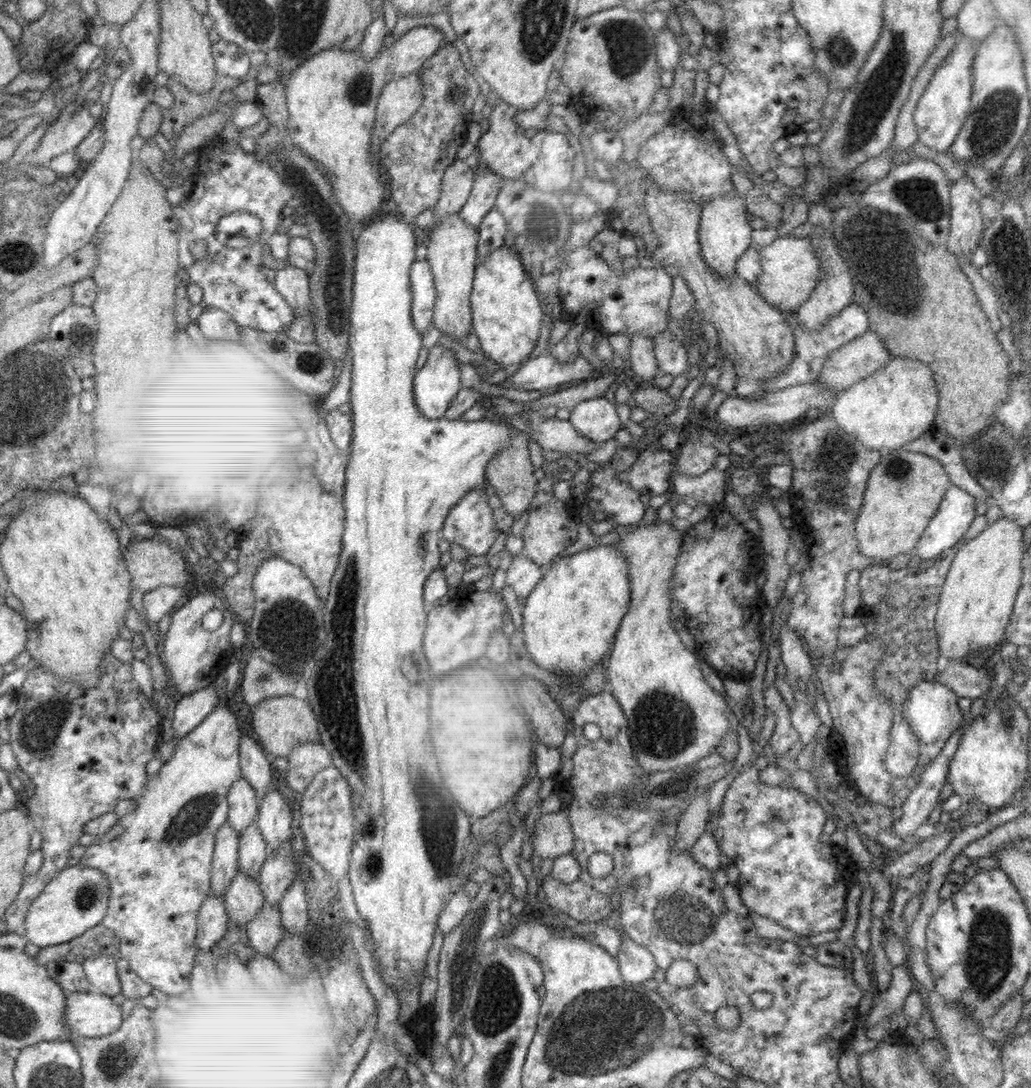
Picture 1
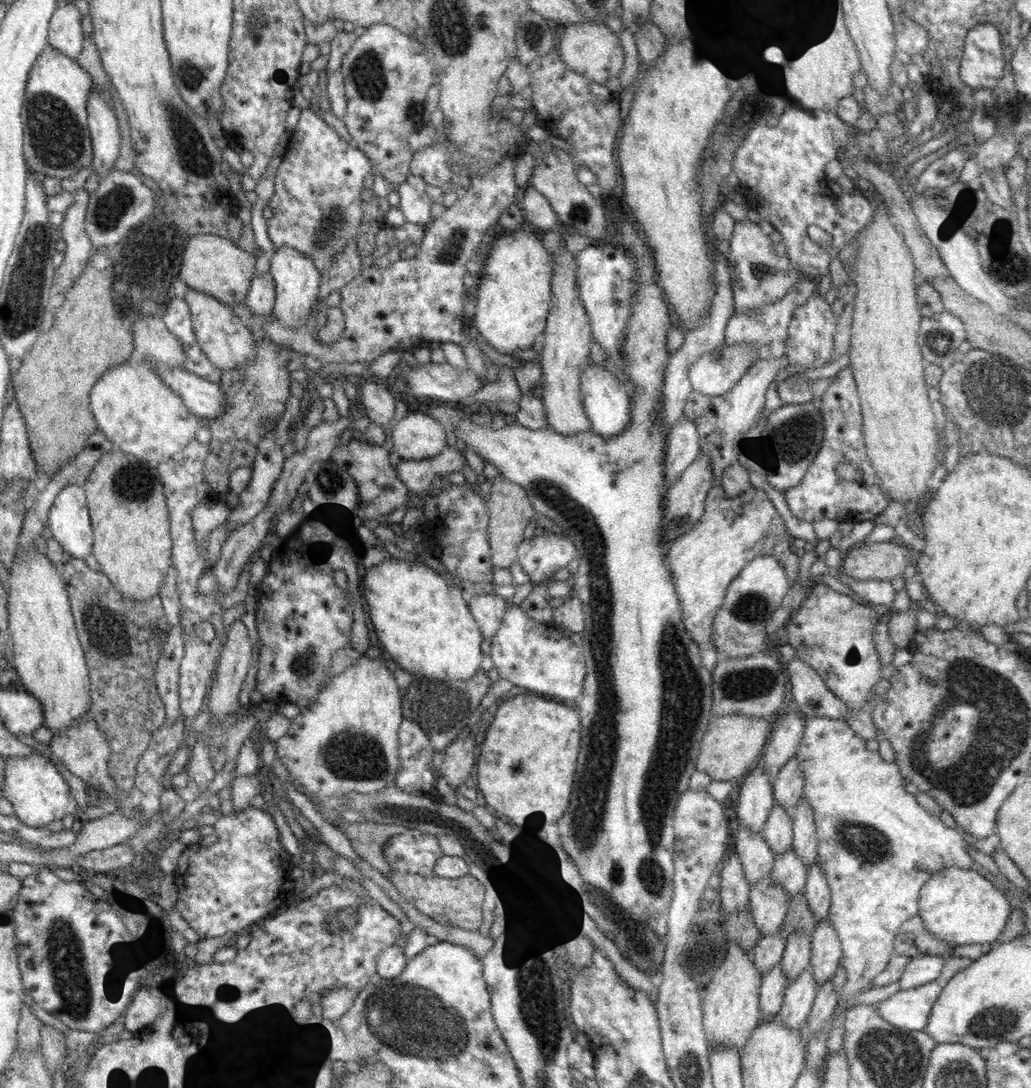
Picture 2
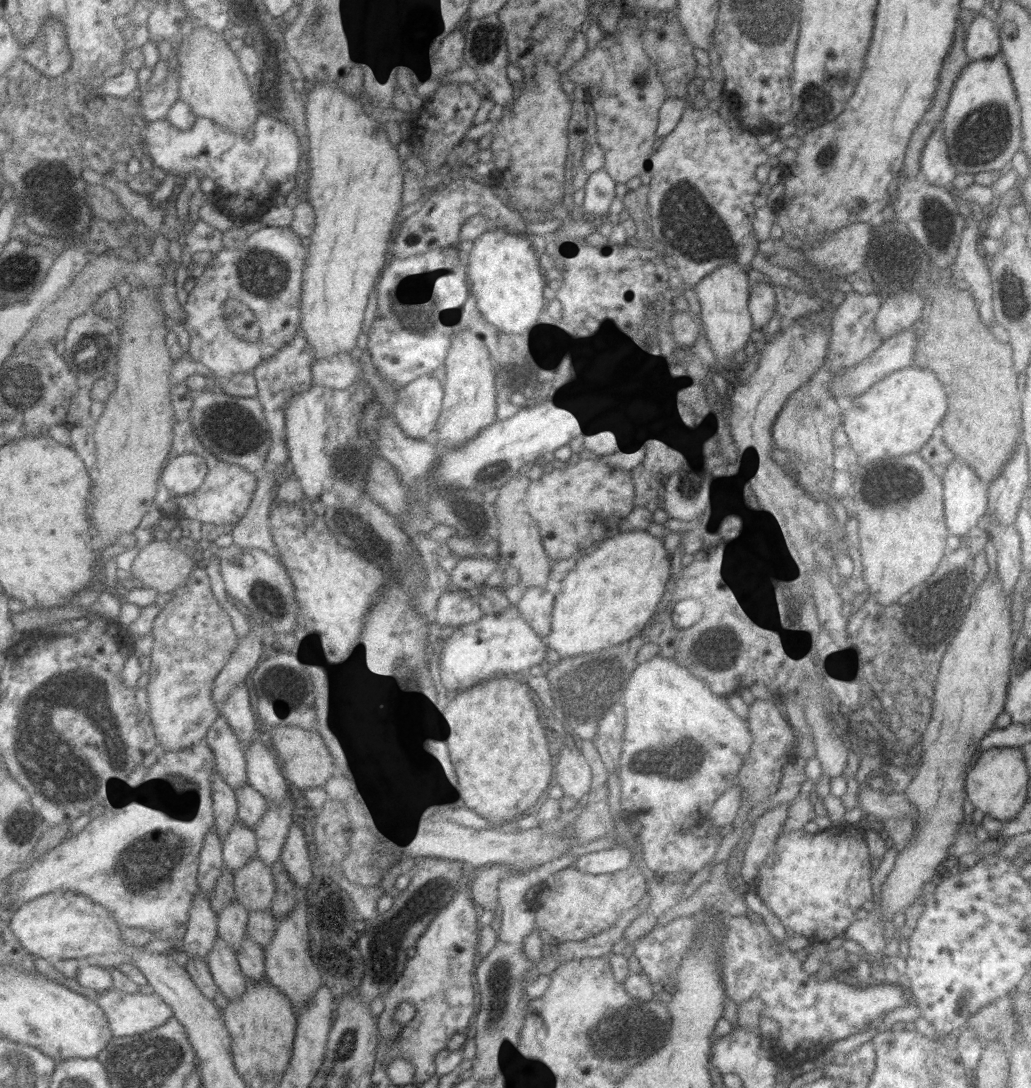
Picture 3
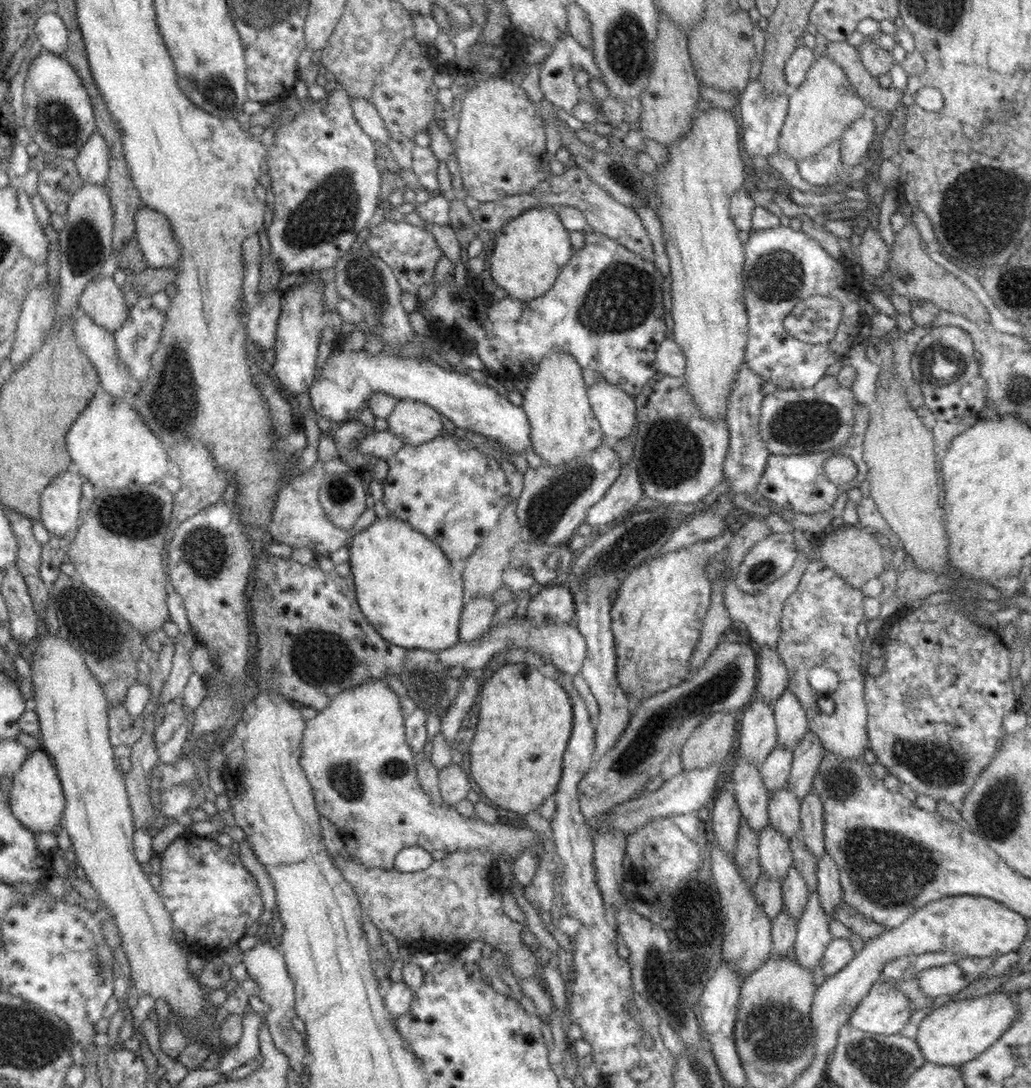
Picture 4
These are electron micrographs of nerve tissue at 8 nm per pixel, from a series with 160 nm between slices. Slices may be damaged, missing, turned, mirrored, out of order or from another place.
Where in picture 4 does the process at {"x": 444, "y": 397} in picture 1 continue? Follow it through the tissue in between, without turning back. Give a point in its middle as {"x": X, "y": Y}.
{"x": 616, "y": 413}

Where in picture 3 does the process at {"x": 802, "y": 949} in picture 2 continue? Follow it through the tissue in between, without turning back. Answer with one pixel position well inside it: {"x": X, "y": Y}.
{"x": 232, "y": 921}

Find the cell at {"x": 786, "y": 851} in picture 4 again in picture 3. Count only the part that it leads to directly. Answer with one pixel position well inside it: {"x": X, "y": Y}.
{"x": 255, "y": 886}

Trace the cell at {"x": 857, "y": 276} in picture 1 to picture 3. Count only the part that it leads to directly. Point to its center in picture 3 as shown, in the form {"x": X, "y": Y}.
{"x": 983, "y": 424}

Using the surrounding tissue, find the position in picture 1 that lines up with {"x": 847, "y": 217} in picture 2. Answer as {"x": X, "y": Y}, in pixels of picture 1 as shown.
{"x": 170, "y": 219}

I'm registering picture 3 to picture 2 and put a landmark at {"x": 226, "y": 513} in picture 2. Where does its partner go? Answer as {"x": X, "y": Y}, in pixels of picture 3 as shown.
{"x": 800, "y": 499}

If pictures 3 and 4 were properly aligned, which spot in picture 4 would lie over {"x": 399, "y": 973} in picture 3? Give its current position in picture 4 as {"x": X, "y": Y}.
{"x": 635, "y": 970}

